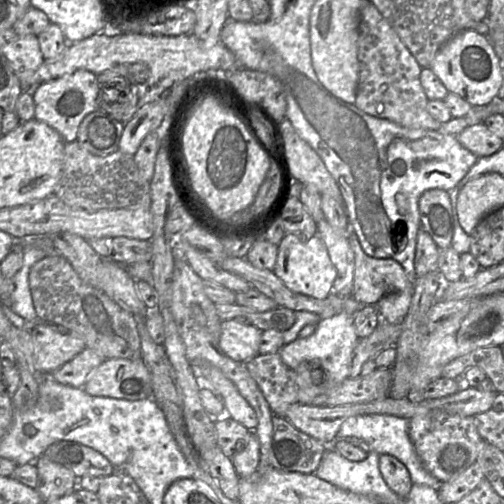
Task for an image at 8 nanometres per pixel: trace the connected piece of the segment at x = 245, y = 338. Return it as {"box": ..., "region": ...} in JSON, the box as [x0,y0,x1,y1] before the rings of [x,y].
{"box":[219,319,261,363],"region":[[[234,319],[222,321],[219,346],[232,360],[245,363],[259,354],[261,334],[254,325],[243,325]]]}

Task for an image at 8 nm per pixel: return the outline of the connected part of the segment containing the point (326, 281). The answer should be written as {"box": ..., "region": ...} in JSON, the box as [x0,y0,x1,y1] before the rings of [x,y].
{"box":[275,233,337,299],"region":[[[286,233],[278,245],[275,275],[287,288],[316,299],[324,299],[333,291],[337,271],[321,237],[316,234],[305,238],[298,234]]]}

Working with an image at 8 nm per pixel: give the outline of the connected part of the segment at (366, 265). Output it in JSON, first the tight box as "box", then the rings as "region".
{"box":[348,230,413,305],"region":[[[350,230],[348,239],[354,252],[352,296],[356,301],[363,305],[376,305],[388,294],[413,290],[413,283],[397,261],[367,255],[355,233]]]}

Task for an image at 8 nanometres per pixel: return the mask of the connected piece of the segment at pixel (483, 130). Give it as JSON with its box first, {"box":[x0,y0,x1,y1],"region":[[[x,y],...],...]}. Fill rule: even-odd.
{"box":[456,123,503,158],"region":[[[484,123],[470,125],[456,137],[463,147],[478,158],[492,155],[503,147],[503,139],[492,133]]]}

